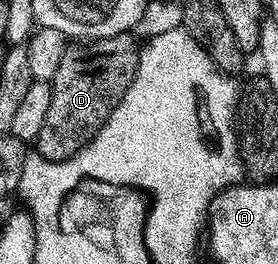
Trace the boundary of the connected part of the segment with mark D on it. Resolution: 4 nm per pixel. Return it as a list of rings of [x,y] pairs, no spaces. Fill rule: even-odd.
[[[123,32],[83,46],[65,47],[62,63],[51,80],[50,111],[34,141],[35,151],[47,160],[69,160],[92,143],[126,90],[134,82],[141,45],[135,35]]]

